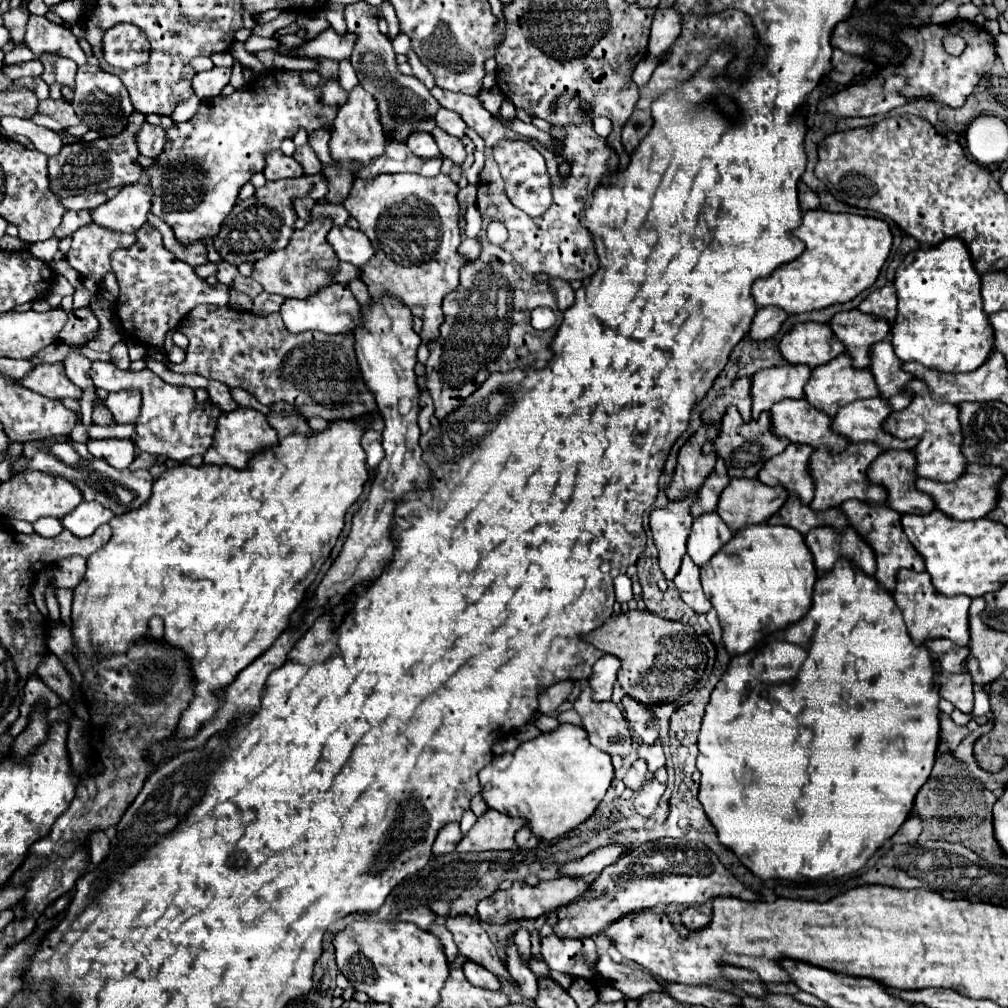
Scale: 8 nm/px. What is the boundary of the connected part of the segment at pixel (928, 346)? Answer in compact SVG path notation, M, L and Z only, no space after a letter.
M949 238L937 246L909 252L895 274L897 318L891 324L891 344L895 354L903 362L921 362L927 368L951 374L979 368L987 360L993 344L993 328L987 320L987 314L983 312L979 286L981 278L973 270L969 250L959 238Z

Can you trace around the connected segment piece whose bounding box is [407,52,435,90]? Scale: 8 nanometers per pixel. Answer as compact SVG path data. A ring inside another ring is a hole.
M409 52L407 58L409 58L409 64L411 64L411 68L413 68L413 74L415 74L415 76L417 76L417 78L431 90L431 88L435 86L435 78L431 76L431 72L419 62L419 58L415 56L415 52Z

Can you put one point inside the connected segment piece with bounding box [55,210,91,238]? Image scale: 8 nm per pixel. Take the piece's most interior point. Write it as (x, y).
(71, 221)

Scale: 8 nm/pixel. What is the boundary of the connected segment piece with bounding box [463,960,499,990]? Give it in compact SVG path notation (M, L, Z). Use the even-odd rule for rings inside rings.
M467 960L463 964L463 972L467 976L467 980L475 986L481 986L481 988L491 988L491 990L497 990L499 988L499 978L493 976L489 970L485 970L483 966Z

